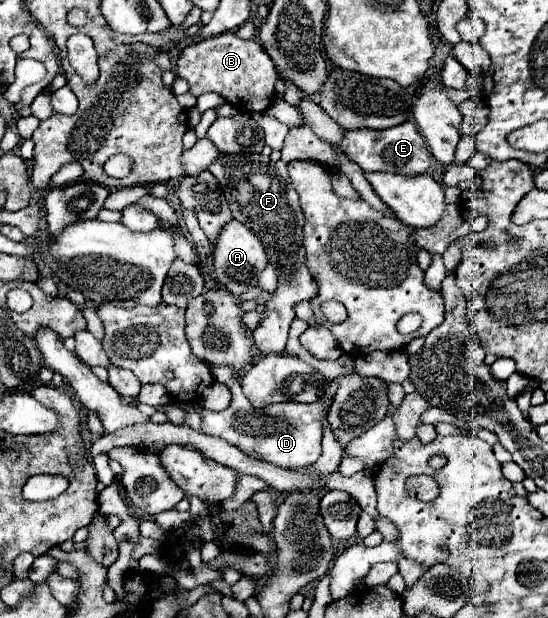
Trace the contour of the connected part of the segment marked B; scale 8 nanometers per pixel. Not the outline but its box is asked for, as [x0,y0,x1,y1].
[176,33,278,113]

